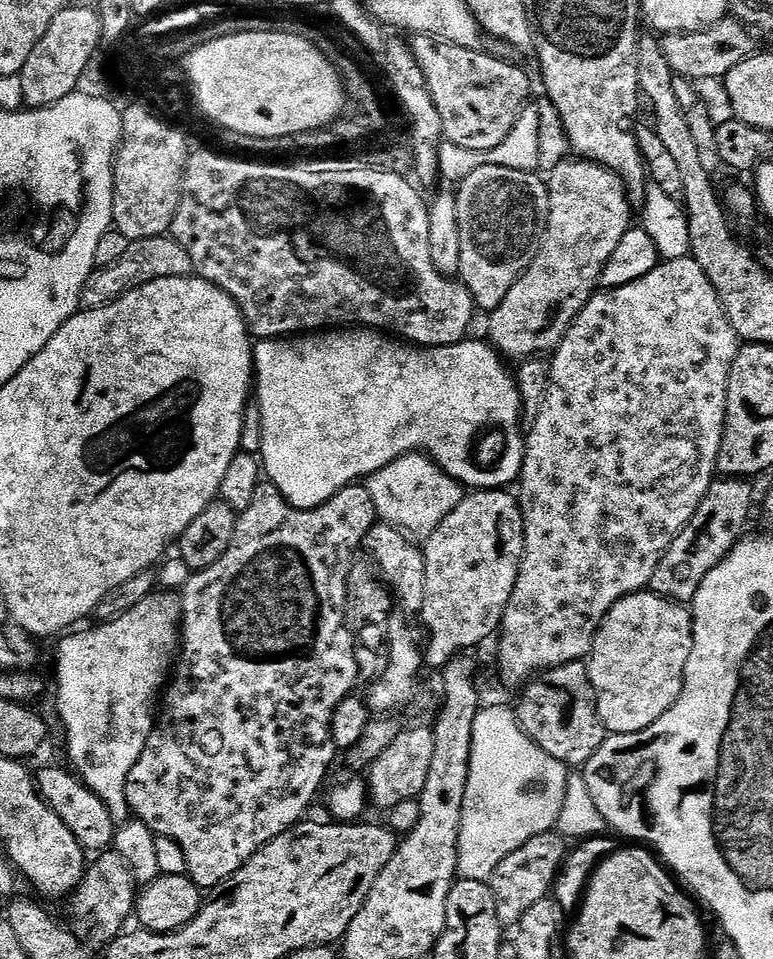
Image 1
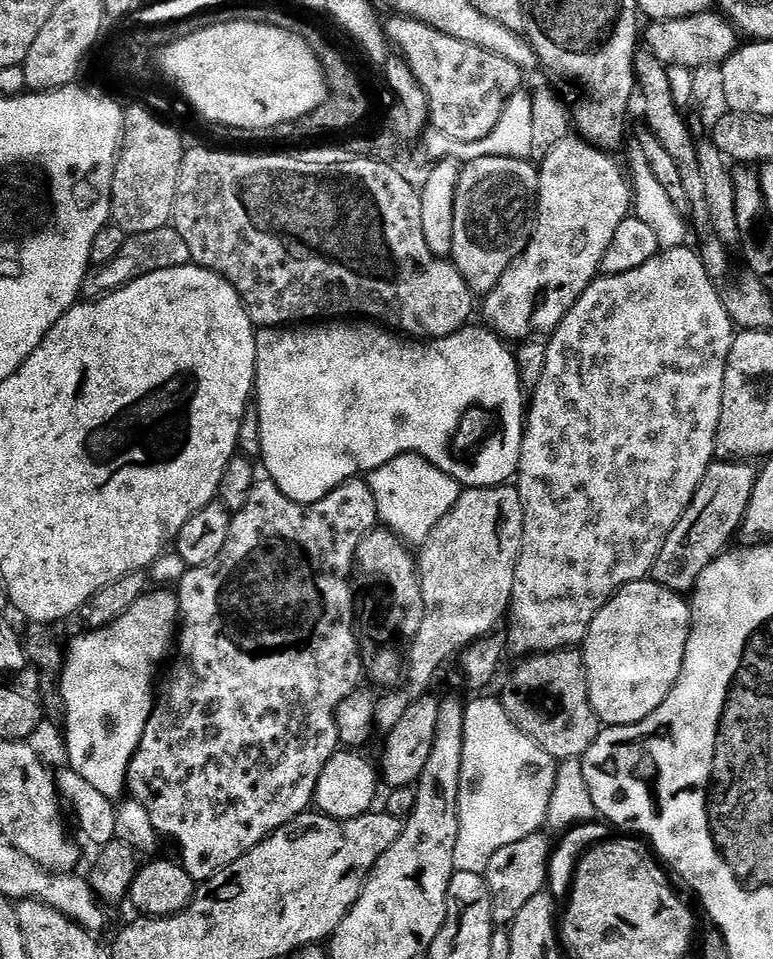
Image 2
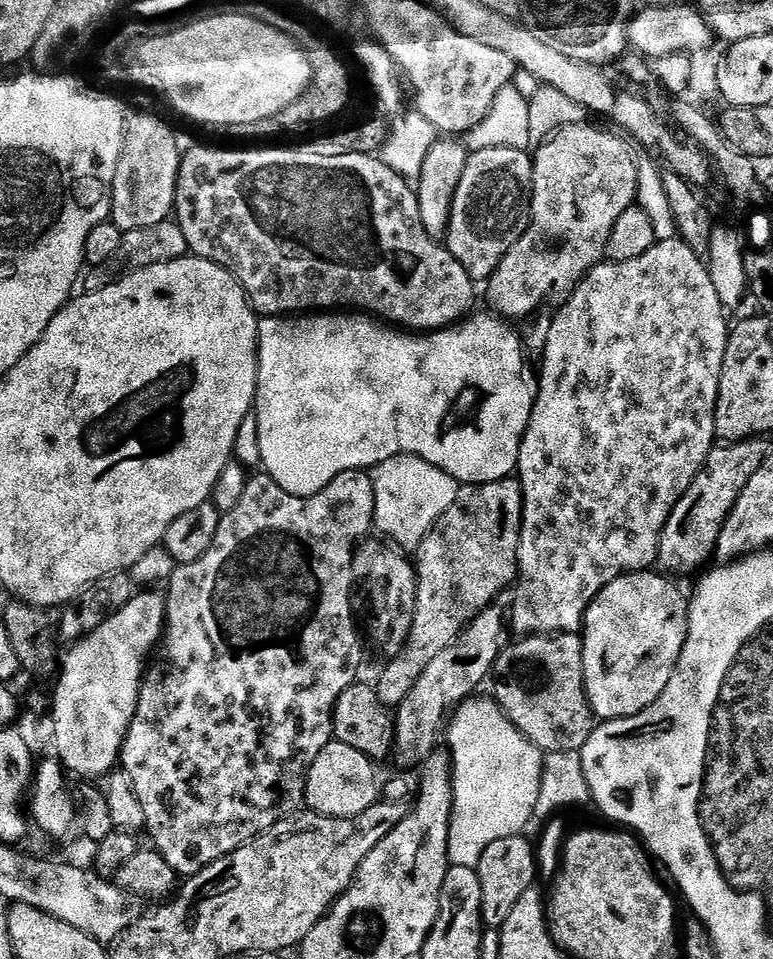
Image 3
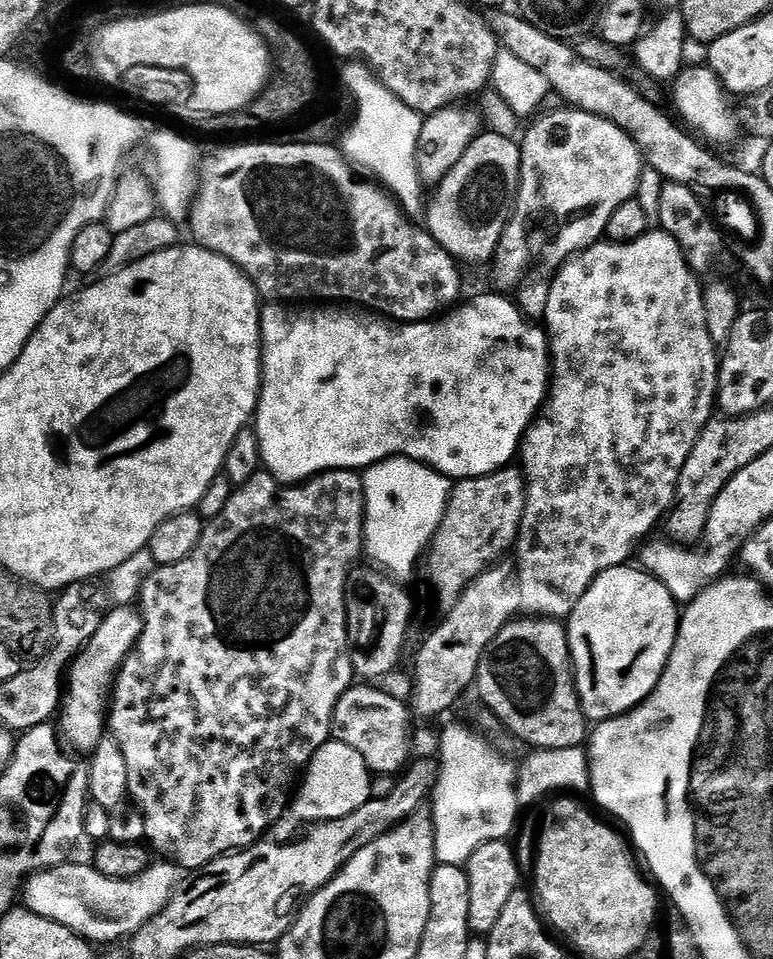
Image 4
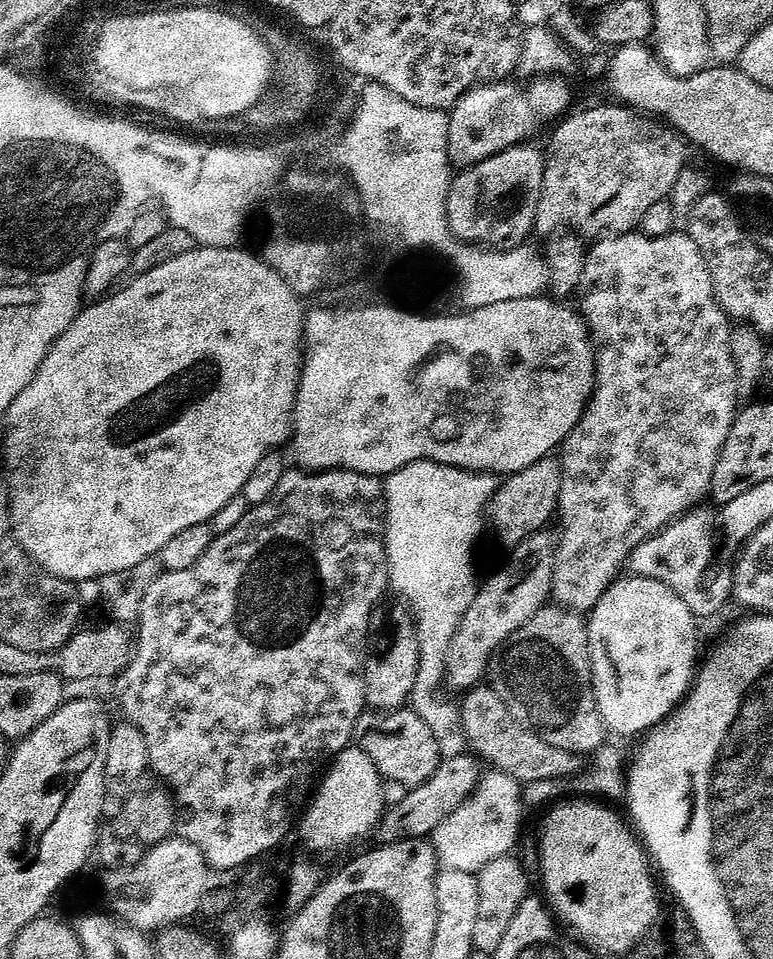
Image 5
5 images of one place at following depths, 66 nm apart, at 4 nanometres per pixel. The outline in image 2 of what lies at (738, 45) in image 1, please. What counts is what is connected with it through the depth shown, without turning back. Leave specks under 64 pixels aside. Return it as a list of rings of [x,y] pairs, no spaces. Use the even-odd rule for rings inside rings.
[[[706,11],[698,16],[649,23],[646,28],[647,51],[652,52],[665,66],[676,65],[695,70],[706,64],[723,65],[736,51],[738,36],[733,25],[723,15],[712,15],[711,11]]]

